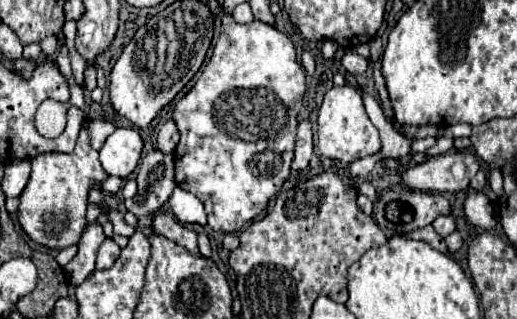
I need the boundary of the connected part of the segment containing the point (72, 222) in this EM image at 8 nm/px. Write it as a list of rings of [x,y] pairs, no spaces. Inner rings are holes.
[[[81,127],[81,133],[79,133],[79,139],[77,139],[73,153],[43,153],[43,155],[37,155],[37,157],[31,159],[31,177],[29,177],[27,187],[23,189],[23,193],[19,197],[21,205],[19,205],[19,211],[17,211],[17,219],[19,219],[21,227],[25,229],[25,233],[33,241],[37,241],[45,247],[51,247],[51,249],[65,249],[69,245],[75,245],[77,239],[81,237],[83,229],[85,229],[87,191],[93,185],[101,185],[105,181],[105,177],[107,175],[101,167],[99,153],[89,143],[87,127]]]

